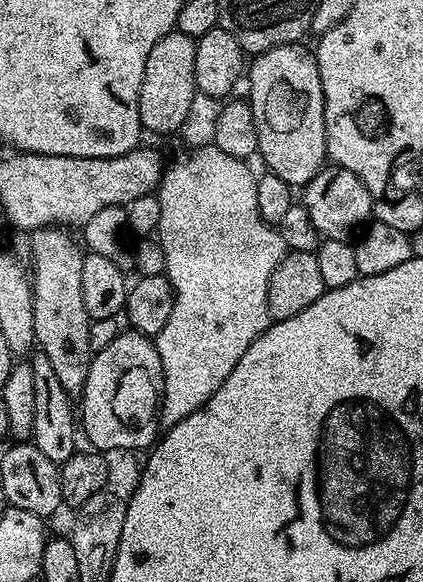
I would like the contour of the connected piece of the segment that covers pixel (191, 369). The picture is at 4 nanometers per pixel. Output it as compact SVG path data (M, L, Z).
M205 143L201 149L194 150L189 157L184 157L181 161L174 162L173 165L169 164L160 179L158 196L162 207L162 219L158 230L158 240L162 247L162 255L166 255L164 271L169 283L172 284L172 292L174 294L172 310L166 319L166 327L162 327L162 331L154 339L156 350L162 359L162 371L164 372L164 387L158 414L159 424L164 427L174 426L182 419L186 419L194 411L201 409L210 399L210 395L214 395L214 391L218 391L218 387L222 387L226 375L230 375L230 371L234 371L238 359L242 359L242 355L246 355L250 343L254 343L254 339L258 339L258 335L265 333L270 324L268 316L270 275L276 270L277 263L284 257L286 246L279 228L267 225L258 211L257 174L255 172L252 173L252 169L248 165L251 164L247 160L234 155L226 155L226 151L218 151L216 145Z

